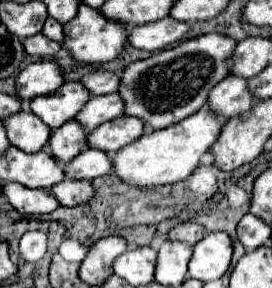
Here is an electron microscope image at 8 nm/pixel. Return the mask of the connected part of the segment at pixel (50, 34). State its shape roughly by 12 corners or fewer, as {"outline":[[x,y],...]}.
{"outline":[[46,20],[42,34],[62,44],[62,24]]}

